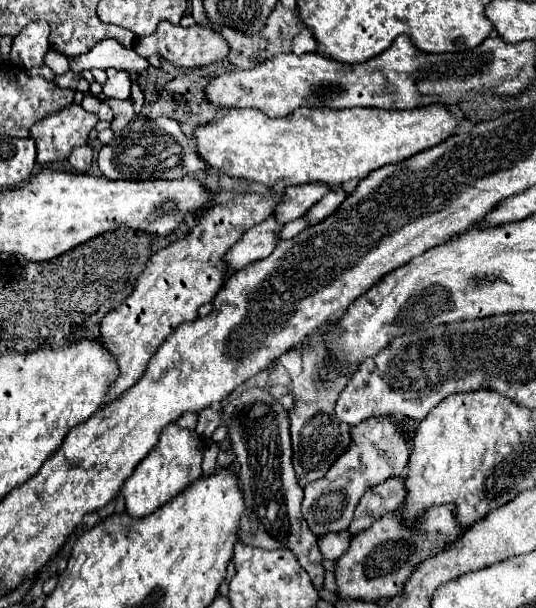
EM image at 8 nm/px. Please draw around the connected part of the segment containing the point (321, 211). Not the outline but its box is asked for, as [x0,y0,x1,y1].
[308,188,346,224]

